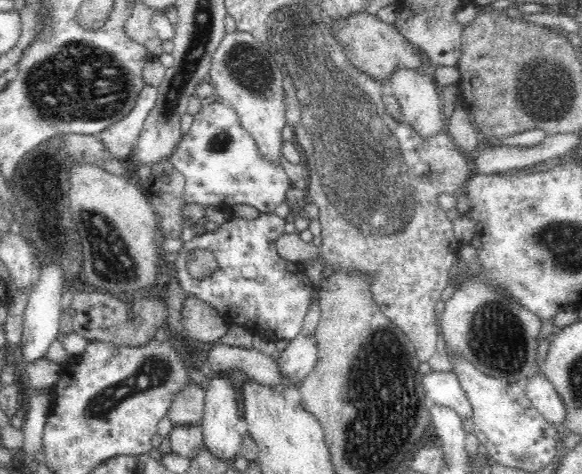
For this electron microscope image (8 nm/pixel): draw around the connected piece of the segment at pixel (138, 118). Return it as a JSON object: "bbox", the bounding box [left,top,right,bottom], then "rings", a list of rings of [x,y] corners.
{"bbox":[97,84,157,162],"rings":[[[145,84],[140,92],[136,105],[122,120],[101,130],[97,135],[104,143],[106,150],[121,162],[128,161],[133,148],[138,144],[138,136],[150,110],[155,106],[157,86]]]}

